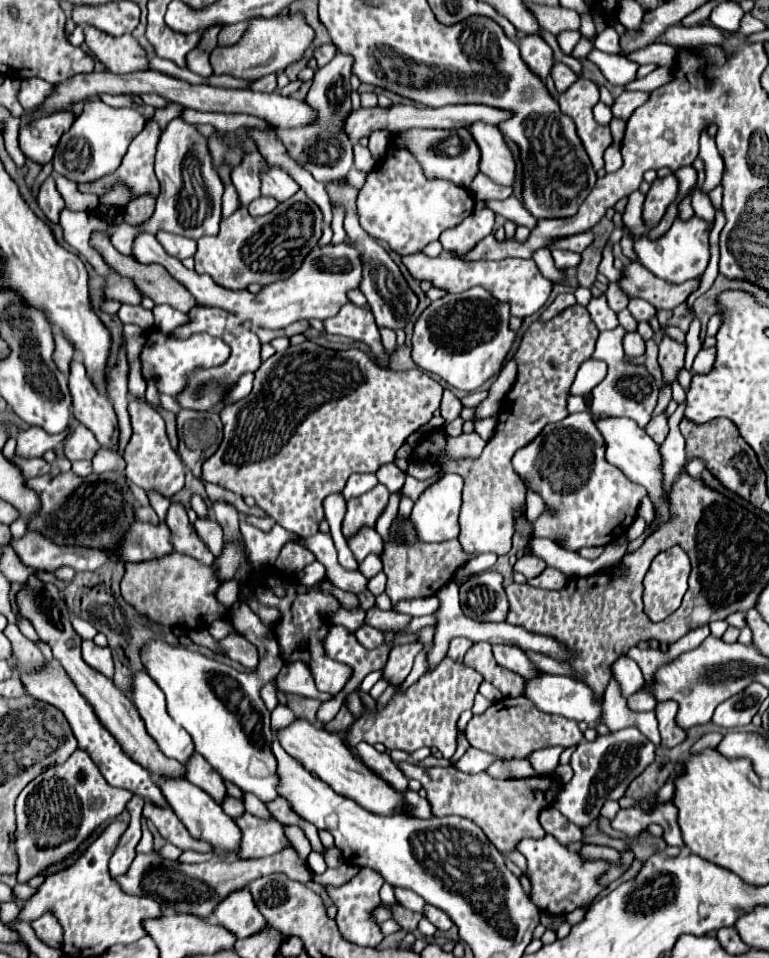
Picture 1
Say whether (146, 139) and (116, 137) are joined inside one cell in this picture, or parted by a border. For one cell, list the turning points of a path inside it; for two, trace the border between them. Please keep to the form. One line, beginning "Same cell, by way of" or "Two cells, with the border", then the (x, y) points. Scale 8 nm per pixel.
Two cells, with the border (79, 184), (91, 183), (93, 180), (102, 179), (103, 176), (116, 171), (124, 155), (126, 155), (132, 139), (142, 131), (147, 121)

